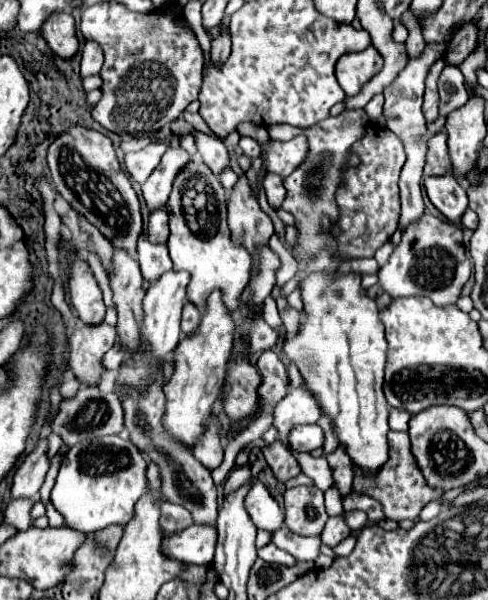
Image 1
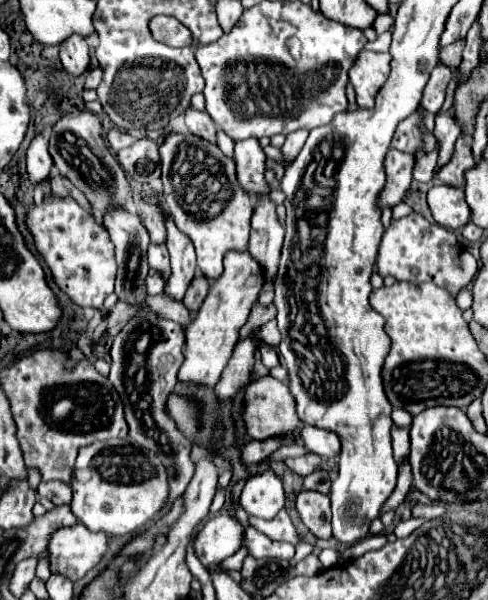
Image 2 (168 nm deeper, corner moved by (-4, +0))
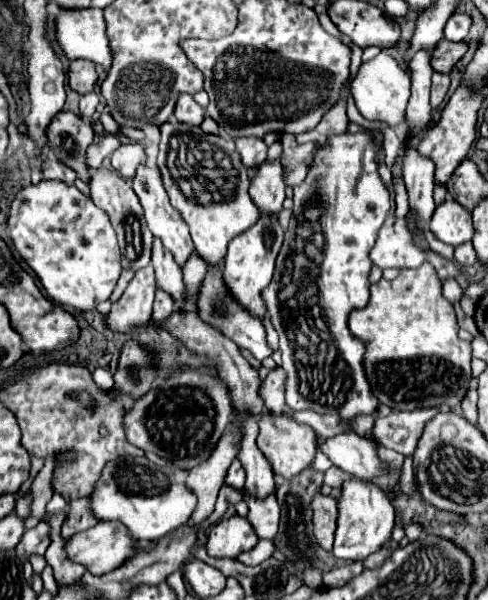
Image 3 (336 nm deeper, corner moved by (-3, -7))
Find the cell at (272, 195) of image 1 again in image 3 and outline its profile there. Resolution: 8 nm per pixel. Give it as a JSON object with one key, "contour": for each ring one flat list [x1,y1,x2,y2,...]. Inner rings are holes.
{"contour":[[340,99,326,115,324,119,318,123,318,127,310,133,302,133,296,137,298,143,304,143,304,141,312,141,312,143,318,143,322,141,326,135,332,135,332,133,342,133,346,131,348,127,348,117,346,117,346,103]]}

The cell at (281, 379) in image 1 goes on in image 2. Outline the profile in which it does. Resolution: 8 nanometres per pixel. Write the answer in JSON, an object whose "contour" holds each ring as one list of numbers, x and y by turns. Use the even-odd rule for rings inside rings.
{"contour":[[261,338,257,340,257,344,259,344,259,354,261,354,261,360,263,360,263,364,267,366,267,368,273,368,273,366,277,366,279,364,279,356,277,356,277,350,273,348,273,346,269,346,267,342,263,342]]}

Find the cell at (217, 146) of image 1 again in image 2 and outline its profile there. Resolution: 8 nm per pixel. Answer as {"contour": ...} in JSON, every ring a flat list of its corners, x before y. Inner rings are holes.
{"contour":[[189,106,185,110,185,124,189,128,189,132,195,132,195,136,203,136,205,140,215,142,215,122,211,120,211,116,207,112,195,110,193,106]]}

